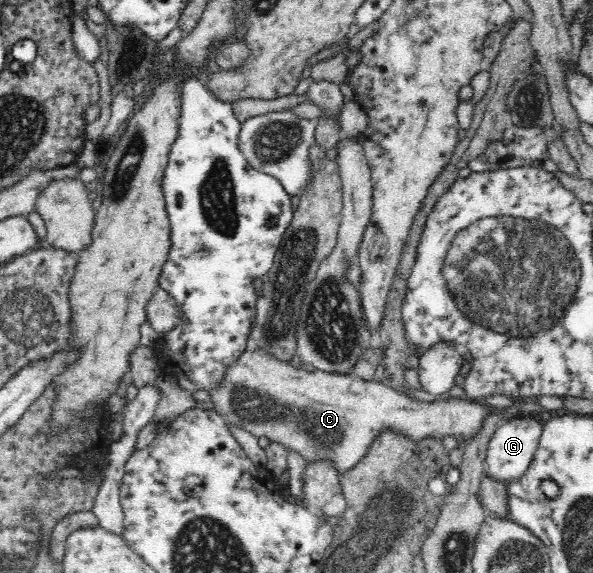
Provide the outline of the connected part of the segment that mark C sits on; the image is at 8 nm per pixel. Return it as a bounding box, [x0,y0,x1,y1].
[209,345,494,476]

